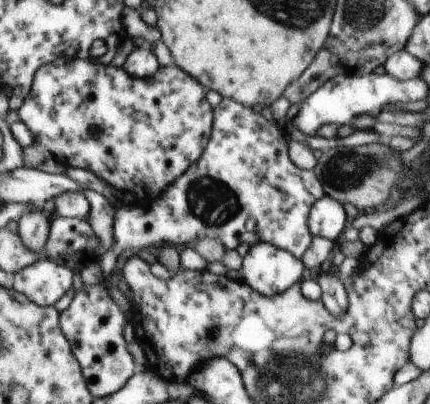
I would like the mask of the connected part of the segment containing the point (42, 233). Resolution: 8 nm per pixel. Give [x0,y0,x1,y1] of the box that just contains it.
[17,209,53,256]

